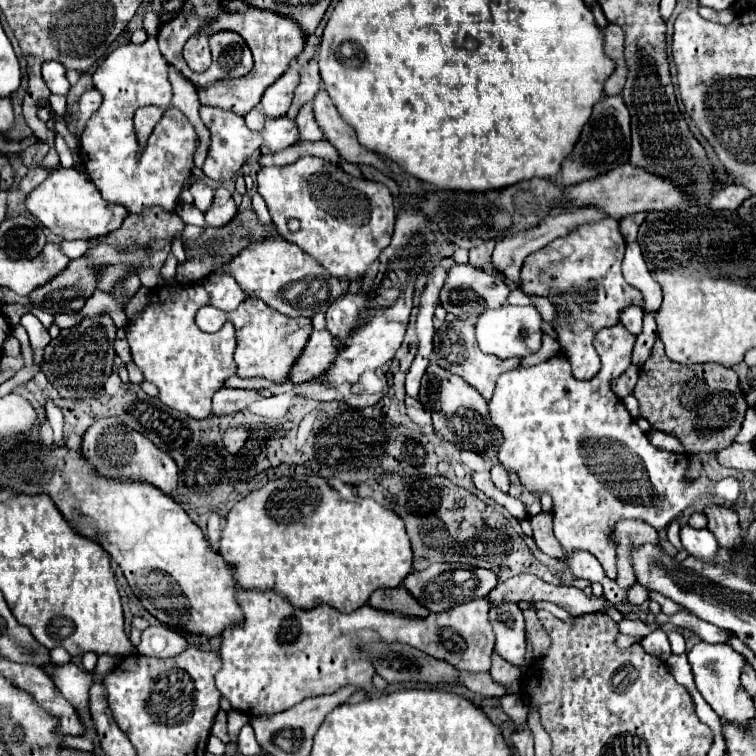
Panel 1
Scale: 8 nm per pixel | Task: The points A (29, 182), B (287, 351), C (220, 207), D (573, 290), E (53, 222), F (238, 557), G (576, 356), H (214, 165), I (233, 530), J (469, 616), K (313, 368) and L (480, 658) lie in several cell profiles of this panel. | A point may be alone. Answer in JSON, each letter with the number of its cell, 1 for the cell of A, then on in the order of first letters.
{"A":1,"B":2,"C":3,"D":4,"E":5,"F":6,"G":4,"H":7,"I":6,"J":8,"K":9,"L":8}

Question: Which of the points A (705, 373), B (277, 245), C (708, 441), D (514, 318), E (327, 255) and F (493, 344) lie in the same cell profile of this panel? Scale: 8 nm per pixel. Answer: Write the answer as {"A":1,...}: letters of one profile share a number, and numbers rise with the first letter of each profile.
{"A":1,"B":2,"C":1,"D":3,"E":4,"F":3}

